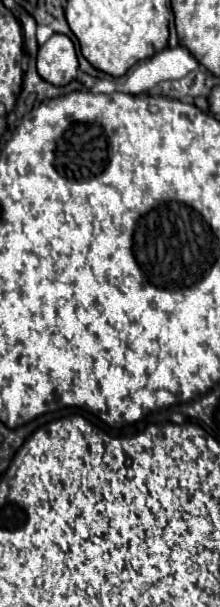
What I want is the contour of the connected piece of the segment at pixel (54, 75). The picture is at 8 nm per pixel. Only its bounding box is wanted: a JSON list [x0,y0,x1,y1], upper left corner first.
[38,33,78,85]

